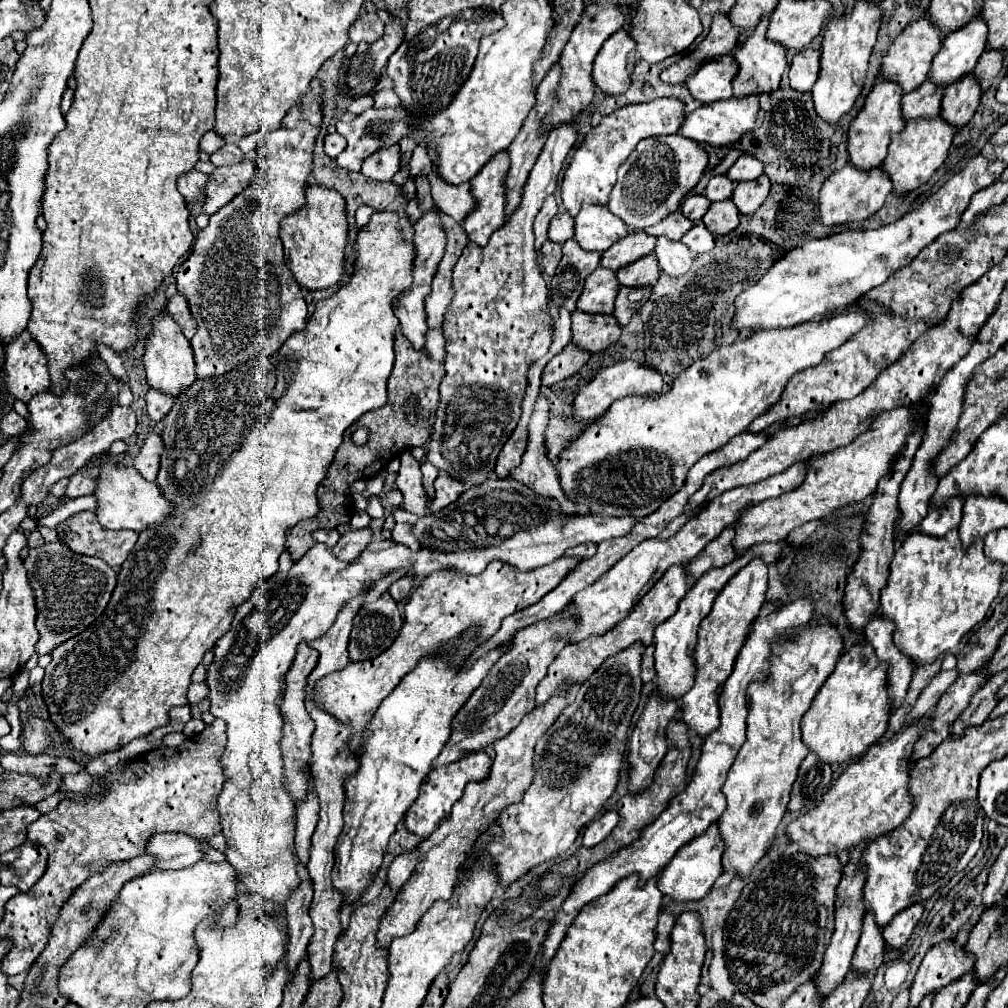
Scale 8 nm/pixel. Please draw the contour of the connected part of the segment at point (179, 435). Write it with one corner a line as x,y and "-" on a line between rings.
377,211
371,215
369,223
359,229
357,243
355,243
355,271
347,285
343,285
337,293
327,297
325,301
319,301
315,305
313,315
307,321
307,327
299,333
293,333
279,351
275,351
271,357
257,355
239,367
227,371
219,377
205,377
195,379
187,389
181,391
171,411
165,415
161,439
163,439
163,455
161,455
161,469
157,475
157,485
161,489
161,495
171,501
173,513
165,523
151,525
145,531
139,533
137,545
131,549
129,557
125,559
119,575
117,575
117,587
111,595
111,601
105,609
105,613
89,625
83,633
77,637
61,643
51,653
51,663
45,667
45,677
41,683
43,689
43,701
49,707
51,721
59,727
63,735
85,755
103,755
107,751
121,749
135,737
151,733
155,727
163,727
169,723
169,709
187,705
187,689
191,683
191,675
195,667
201,663
203,655
213,649
215,641
227,631
233,619
233,609
243,603
253,589
257,587
257,581
263,581
271,577
277,571
277,561
281,551
285,549
285,535
291,527
295,527
303,519
311,519
319,511
317,503
317,487
327,475
327,467
333,461
333,455
337,447
343,441
343,433
349,425
353,425
363,413
379,409
387,403
387,379
393,369
393,335
395,327
399,325
397,317
391,311
391,305
399,293
409,289
411,285
411,271
413,271
413,223
407,219
405,213
387,213

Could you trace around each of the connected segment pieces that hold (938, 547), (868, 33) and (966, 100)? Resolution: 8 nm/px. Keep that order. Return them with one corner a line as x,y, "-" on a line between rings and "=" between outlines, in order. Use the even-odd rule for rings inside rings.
957,529
949,531
945,537
931,537
925,533
909,533
903,545
893,553
889,563
889,581
881,589
881,611
897,621
897,645
915,663
931,663
945,651
959,645
961,637
969,633
977,623
985,619
985,613
993,599
999,595
999,585
1003,579
1003,565
989,561
983,553
983,541
975,539
965,551
=
857,1
851,9
851,13
831,17
829,25
823,35
823,47
821,47
821,69
819,79
813,85
813,101
815,109
825,121
837,123
845,113
849,113
855,105
855,99
861,93
867,67
869,67
869,55
875,45
875,37
881,25
883,9
875,3
=
965,77
961,85
949,85
949,89
943,89
943,101
941,101
941,117
961,129
967,125
979,105
981,89
977,83
973,83
971,77

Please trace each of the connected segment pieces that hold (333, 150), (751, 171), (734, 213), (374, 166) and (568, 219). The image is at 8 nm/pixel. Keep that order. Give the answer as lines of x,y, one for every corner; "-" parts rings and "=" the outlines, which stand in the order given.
339,133
325,135
325,153
327,153
331,159
335,159
343,149
345,149
345,137
341,137
=
745,153
727,171
727,175
731,177
731,181
735,181
735,183
751,181
753,177
759,177
761,173
763,173
763,163
759,159
755,159
753,155
745,155
=
731,199
711,203
709,211
701,219
713,235
727,235
739,225
739,209
=
399,145
391,149
381,149
381,153
373,153
365,159
361,173
371,181
391,181
393,175
399,171
=
557,213
549,225
549,239
555,243
565,243
573,237
573,217
569,213

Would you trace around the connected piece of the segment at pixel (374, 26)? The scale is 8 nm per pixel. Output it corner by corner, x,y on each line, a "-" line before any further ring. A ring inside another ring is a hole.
365,13
361,15
349,29
349,39
355,43
373,43
377,37
381,37
385,23
375,15
375,13

